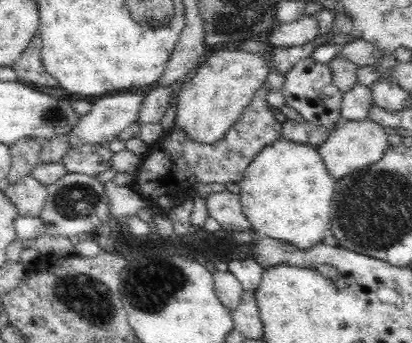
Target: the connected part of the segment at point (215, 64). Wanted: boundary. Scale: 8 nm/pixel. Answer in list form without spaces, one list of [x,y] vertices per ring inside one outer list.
[[[236,51],[212,52],[212,57],[200,65],[196,75],[179,93],[176,103],[174,124],[187,133],[189,139],[202,144],[214,144],[223,139],[226,133],[238,122],[256,91],[267,81],[266,65],[258,55],[246,55]]]

